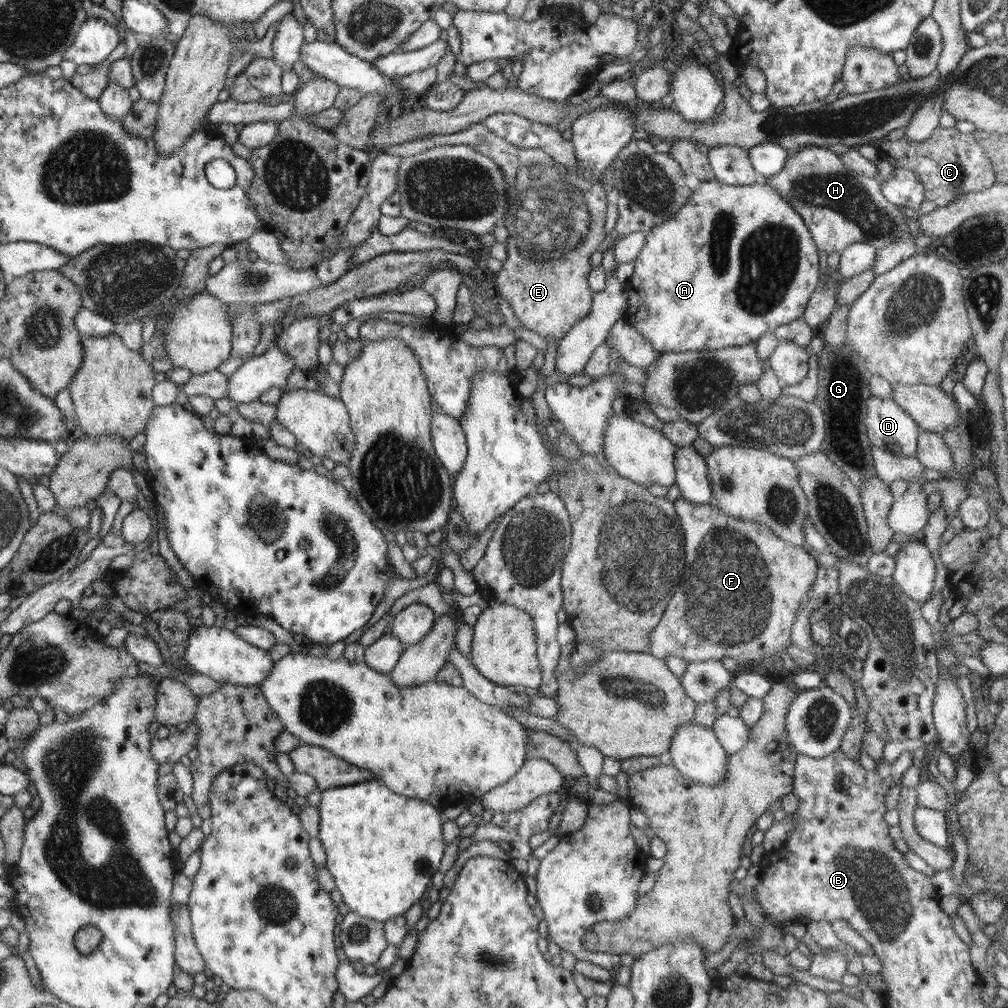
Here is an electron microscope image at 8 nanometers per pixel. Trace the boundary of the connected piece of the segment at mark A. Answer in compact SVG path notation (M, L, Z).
M714 179L713 181L701 181L699 186L692 192L688 202L674 214L670 220L662 222L658 226L653 226L645 235L645 244L633 262L634 274L630 276L628 283L630 290L634 294L630 296L630 306L624 319L634 326L638 333L642 333L646 339L650 340L654 350L669 352L688 352L702 349L714 350L732 346L742 346L744 344L756 345L758 338L762 334L774 332L779 325L794 322L796 318L802 317L808 300L812 298L812 292L816 290L820 281L820 270L818 263L818 248L812 238L811 230L806 227L804 219L798 215L792 205L768 183L754 183L753 185L727 185Z

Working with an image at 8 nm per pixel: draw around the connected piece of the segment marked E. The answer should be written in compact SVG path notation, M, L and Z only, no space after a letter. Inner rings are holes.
M484 121L471 124L457 133L432 135L424 139L386 145L381 152L404 159L436 146L457 143L470 145L474 150L492 158L504 171L506 185L509 185L509 188L506 188L508 214L502 220L510 234L504 244L508 258L504 260L501 270L496 273L498 298L502 298L510 305L518 320L528 330L534 330L544 339L550 338L552 342L559 343L578 320L590 314L592 308L593 292L588 284L592 268L590 258L592 253L602 251L600 243L606 236L604 222L607 218L607 194L602 184L588 182L575 171L558 165L542 149L522 148L510 144L505 138L490 132Z

